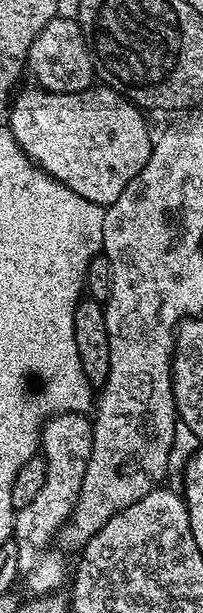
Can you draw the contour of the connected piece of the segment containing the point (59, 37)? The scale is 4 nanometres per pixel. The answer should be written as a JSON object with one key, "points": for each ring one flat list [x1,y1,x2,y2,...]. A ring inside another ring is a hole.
{"points":[[51,18,46,28,38,32,30,48,26,70,29,75,32,73,32,78,36,81,33,83,39,89,49,90,51,94,77,94,83,90,93,89,98,78,98,66,94,61,85,27,83,30,72,18]]}

